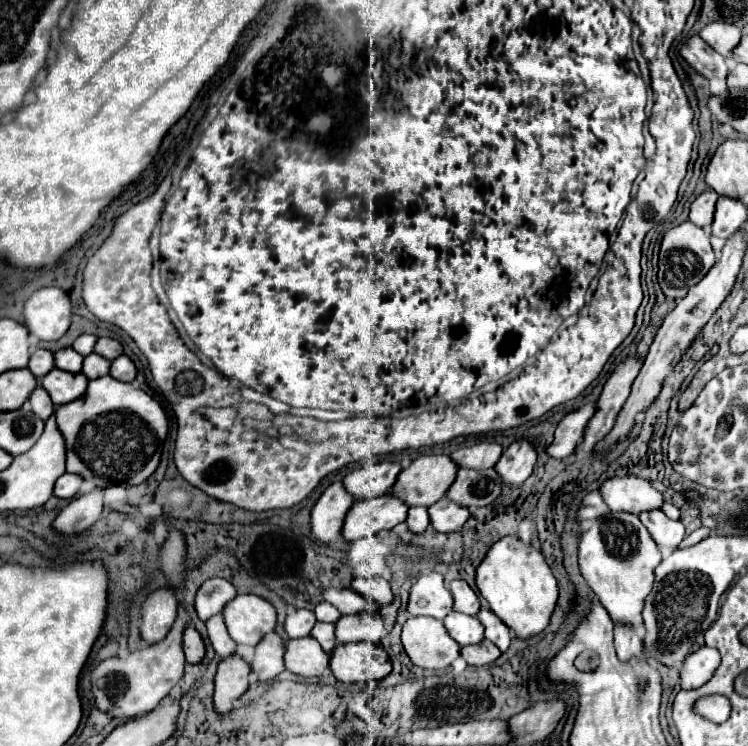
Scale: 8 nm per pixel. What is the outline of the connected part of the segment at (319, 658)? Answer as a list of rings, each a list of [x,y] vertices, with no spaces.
[[[312,637],[290,639],[284,653],[286,669],[300,677],[322,677],[328,671],[330,657]]]

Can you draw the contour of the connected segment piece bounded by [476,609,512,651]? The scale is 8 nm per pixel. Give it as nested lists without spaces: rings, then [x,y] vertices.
[[[482,609],[476,617],[480,619],[480,623],[486,629],[486,639],[492,641],[500,651],[506,651],[510,647],[510,641],[512,641],[508,627],[490,609]]]

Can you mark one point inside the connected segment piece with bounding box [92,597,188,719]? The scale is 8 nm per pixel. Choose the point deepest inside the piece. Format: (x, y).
(123, 687)

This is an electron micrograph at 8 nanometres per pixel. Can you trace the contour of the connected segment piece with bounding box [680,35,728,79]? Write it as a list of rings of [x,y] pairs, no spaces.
[[[698,35],[688,39],[688,43],[680,49],[680,55],[706,79],[724,79],[728,75],[728,63],[724,57],[708,47],[708,43],[704,43],[704,39]]]

